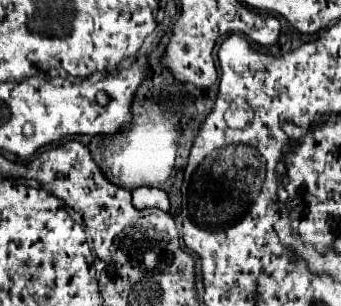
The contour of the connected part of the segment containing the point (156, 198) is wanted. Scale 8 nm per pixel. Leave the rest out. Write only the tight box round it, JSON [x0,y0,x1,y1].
[131,187,169,211]

